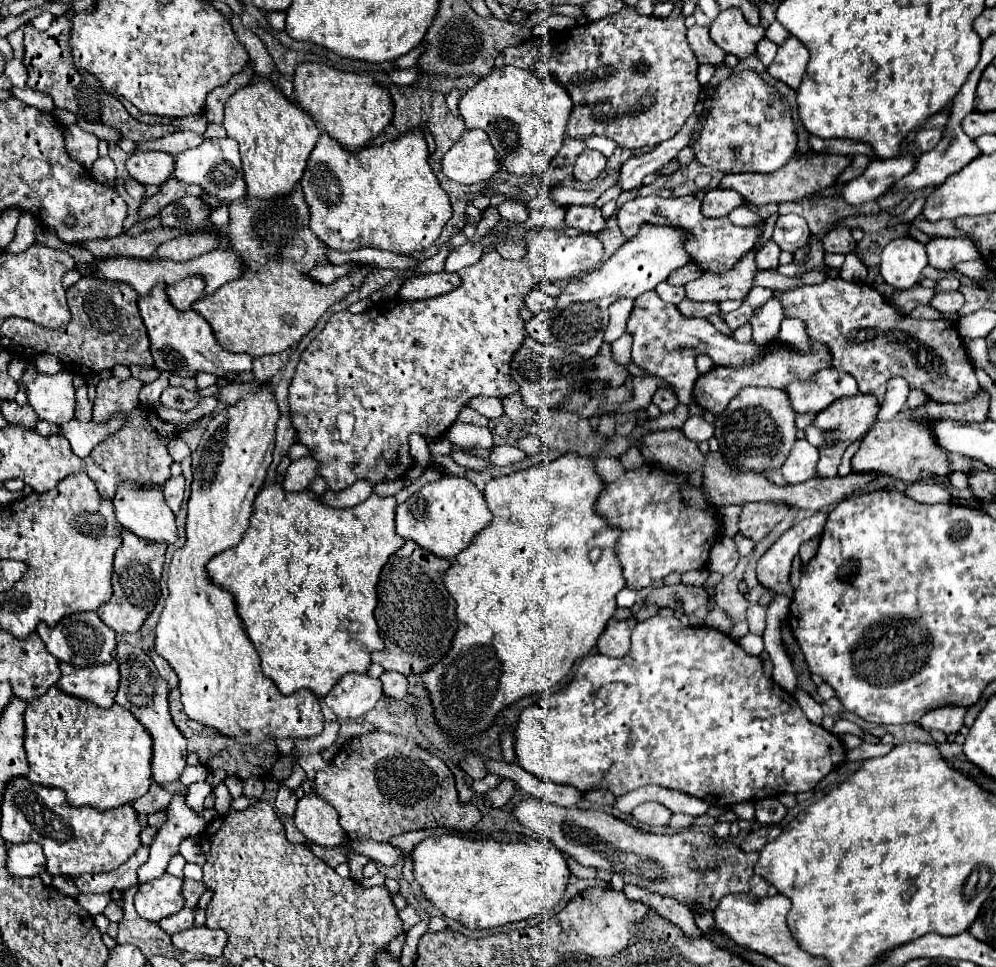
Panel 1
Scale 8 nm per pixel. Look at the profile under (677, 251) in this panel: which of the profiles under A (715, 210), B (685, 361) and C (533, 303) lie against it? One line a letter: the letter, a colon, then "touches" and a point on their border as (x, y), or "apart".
A: apart
B: touches (644, 293)
C: touches (547, 310)

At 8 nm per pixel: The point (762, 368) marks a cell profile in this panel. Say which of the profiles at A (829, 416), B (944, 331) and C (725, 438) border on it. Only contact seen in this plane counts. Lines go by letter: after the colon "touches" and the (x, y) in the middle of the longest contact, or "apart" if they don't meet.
A: apart
B: touches (828, 348)
C: touches (744, 389)

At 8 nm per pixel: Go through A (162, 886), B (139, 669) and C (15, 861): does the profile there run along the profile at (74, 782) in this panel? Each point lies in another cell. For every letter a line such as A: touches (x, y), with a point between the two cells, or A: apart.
A: apart
B: touches (146, 730)
C: apart

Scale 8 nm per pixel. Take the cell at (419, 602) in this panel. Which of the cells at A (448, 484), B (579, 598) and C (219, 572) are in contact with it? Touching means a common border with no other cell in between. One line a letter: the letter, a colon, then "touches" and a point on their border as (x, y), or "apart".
A: touches (427, 550)
B: touches (455, 615)
C: touches (377, 602)

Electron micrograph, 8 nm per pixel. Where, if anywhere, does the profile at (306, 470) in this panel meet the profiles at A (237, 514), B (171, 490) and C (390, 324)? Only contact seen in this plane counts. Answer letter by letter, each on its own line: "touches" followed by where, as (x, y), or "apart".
A: apart
B: apart
C: touches (317, 464)

